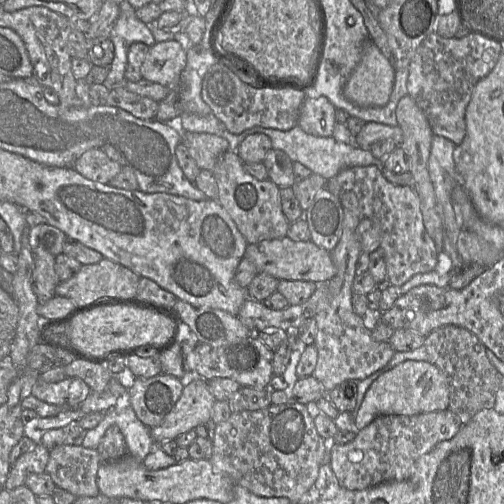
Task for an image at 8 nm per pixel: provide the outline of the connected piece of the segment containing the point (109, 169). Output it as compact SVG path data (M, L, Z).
M93 148L76 159L73 168L87 179L108 184L122 166L111 160L102 148Z

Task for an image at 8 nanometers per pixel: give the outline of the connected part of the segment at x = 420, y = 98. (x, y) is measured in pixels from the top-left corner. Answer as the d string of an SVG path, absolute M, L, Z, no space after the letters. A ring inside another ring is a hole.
M481 30L463 38L445 38L437 33L429 34L416 49L409 65L408 95L424 111L434 135L441 135L460 145L466 135L466 108L475 85L496 65L503 50L502 43L484 35Z

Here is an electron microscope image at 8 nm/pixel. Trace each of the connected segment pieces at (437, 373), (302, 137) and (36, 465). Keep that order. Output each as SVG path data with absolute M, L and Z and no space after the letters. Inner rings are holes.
M406 360L382 373L368 388L355 418L356 430L361 430L379 415L417 415L448 409L449 391L442 372L429 361Z
M298 124L287 131L256 126L247 129L240 134L232 134L227 129L223 129L220 137L223 137L228 141L230 150L237 151L238 146L244 138L254 133L266 134L272 142L272 148L284 151L293 162L303 164L310 169L312 173L319 174L326 180L331 179L346 168L382 165L382 162L375 158L370 150L365 150L361 147L353 147L336 140L333 136L320 137L308 134Z
M38 443L32 451L20 455L10 467L4 488L13 490L25 485L30 474L45 473L49 455L50 450L41 443Z

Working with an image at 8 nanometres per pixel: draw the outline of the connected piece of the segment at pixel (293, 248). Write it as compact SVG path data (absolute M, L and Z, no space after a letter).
M288 236L248 244L244 257L255 265L258 273L271 275L278 280L302 280L323 283L330 281L337 273L331 252L317 246L311 240L293 241Z

